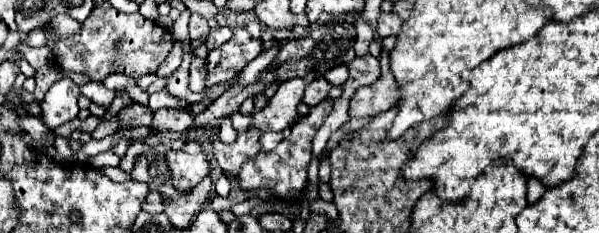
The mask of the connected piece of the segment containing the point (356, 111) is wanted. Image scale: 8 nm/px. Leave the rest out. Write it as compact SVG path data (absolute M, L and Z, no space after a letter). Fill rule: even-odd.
M381 48L379 61L381 78L375 84L363 86L353 94L351 106L349 106L349 116L351 118L353 116L355 118L365 118L365 114L367 116L381 114L381 112L393 108L401 100L399 86L397 86L397 82L395 82L391 73L389 52L383 48Z

